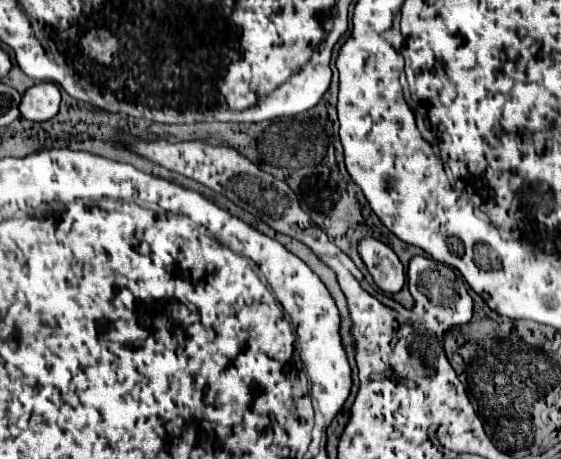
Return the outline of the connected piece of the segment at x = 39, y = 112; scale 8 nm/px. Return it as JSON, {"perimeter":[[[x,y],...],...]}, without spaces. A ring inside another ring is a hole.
{"perimeter":[[[38,83],[22,95],[20,113],[28,121],[48,121],[60,109],[60,89],[54,83]]]}

